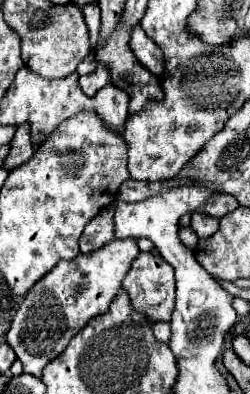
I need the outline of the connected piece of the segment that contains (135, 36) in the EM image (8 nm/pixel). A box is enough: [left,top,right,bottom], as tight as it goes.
[130,26,164,78]

